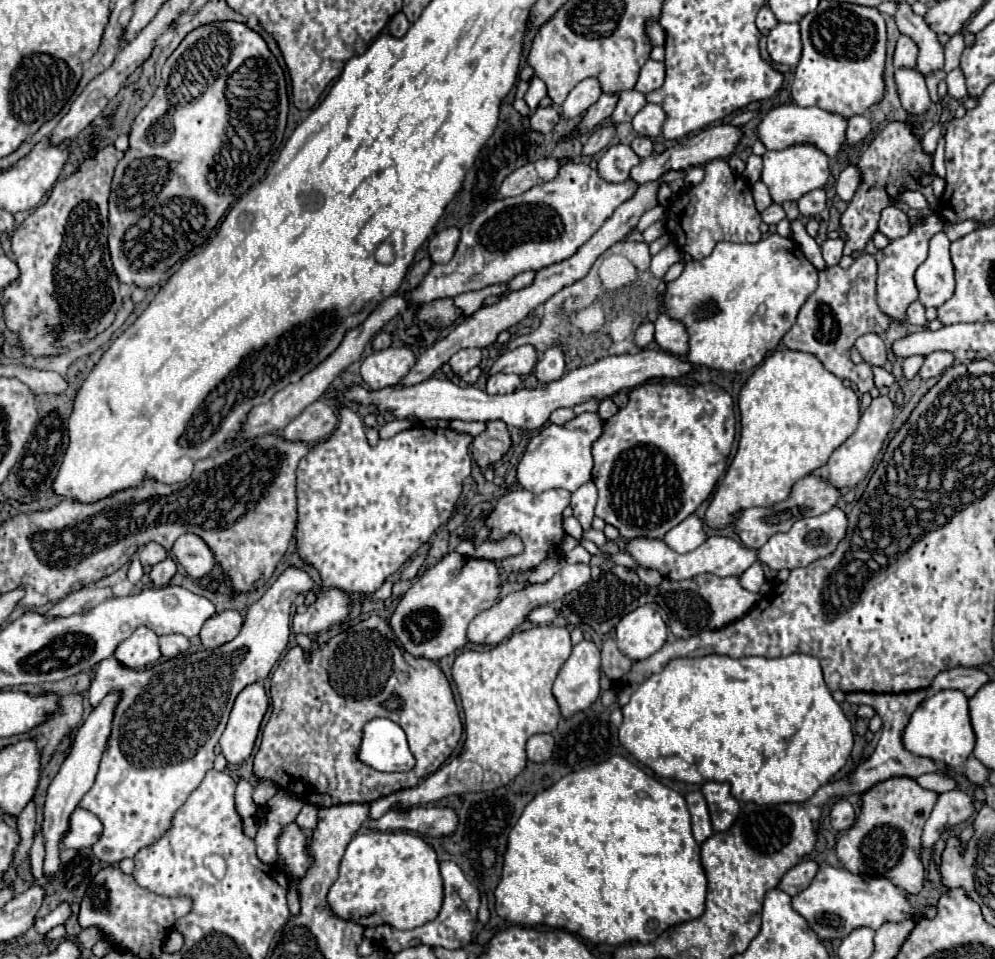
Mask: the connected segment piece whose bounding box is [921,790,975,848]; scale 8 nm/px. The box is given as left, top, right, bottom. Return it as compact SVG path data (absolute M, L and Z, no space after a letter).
M961 790L939 794L939 800L937 800L937 804L925 824L923 836L921 836L923 848L933 846L949 826L963 824L973 816L975 816L975 806L973 806L973 800L969 794L965 794Z

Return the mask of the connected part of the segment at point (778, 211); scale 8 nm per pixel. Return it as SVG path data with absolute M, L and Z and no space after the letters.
M773 204L761 212L761 218L765 224L779 224L785 218L785 210L779 204Z

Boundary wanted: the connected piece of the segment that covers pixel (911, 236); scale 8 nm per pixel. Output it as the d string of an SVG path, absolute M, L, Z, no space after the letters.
M909 210L907 216L909 216L911 232L903 238L897 238L897 240L889 242L887 248L877 250L873 254L875 260L877 260L877 304L879 304L883 314L887 314L893 322L899 322L899 324L903 324L907 320L907 308L919 296L917 286L915 286L915 278L913 278L915 270L927 258L927 244L929 244L931 236L937 234L943 228L943 220L937 214L931 214L923 220L919 220L917 212Z

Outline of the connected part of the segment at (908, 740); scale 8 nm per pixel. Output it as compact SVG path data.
M939 690L923 700L903 732L903 744L909 752L945 762L949 768L965 764L975 748L975 734L969 718L969 698L961 690Z

